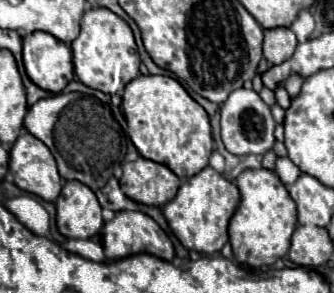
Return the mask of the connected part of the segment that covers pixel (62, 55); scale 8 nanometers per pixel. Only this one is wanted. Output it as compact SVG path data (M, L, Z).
M33 32L23 40L27 76L39 88L59 94L73 78L71 48L47 32Z

